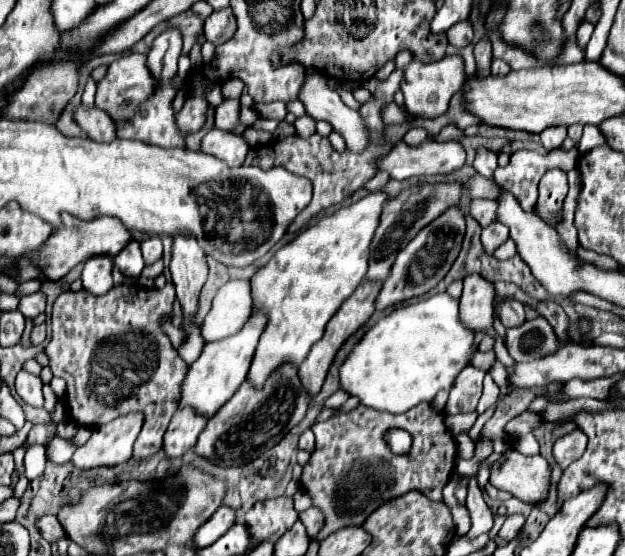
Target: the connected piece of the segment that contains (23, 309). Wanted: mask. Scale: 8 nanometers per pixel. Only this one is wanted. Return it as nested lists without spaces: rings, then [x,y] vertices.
[[[32,293],[28,297],[22,297],[18,303],[18,311],[26,317],[26,319],[34,319],[40,313],[44,313],[46,309],[46,295],[44,293]]]

